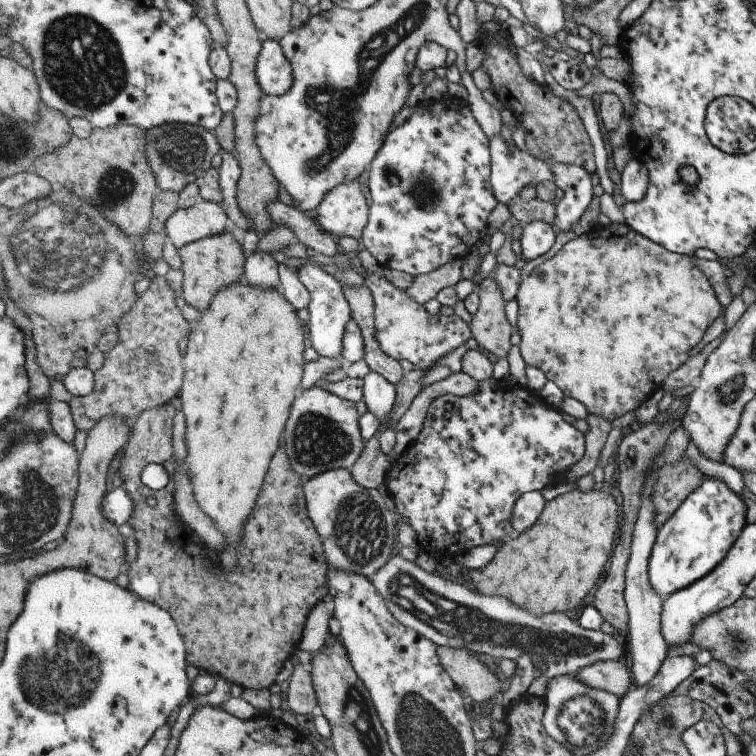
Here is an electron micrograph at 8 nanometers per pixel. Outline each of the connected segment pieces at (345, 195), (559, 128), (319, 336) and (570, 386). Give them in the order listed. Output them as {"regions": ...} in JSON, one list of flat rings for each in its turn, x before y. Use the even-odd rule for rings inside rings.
{"regions":[[[359,182,343,183,329,191,325,200,320,204,317,210,320,226,331,233,337,240,345,237,354,238,361,241,364,230,369,224,370,207,367,204,367,198,359,186]],[[504,28,492,34,491,42,485,46,486,54,482,67,490,74,493,88,505,86,511,96,514,116,525,130,525,145,535,158,542,161,578,164,589,174,595,172,592,146,581,122,581,116,572,104,557,97,548,85,534,83,528,78,520,66,516,48,511,42,511,36]],[[307,263,297,270,300,282,309,290,311,302,307,307,310,314,307,332,310,347,318,350,321,356,330,356,345,362,342,356,344,334,347,323,352,319,352,310,344,293,343,284,337,275,327,274,321,265]],[[610,222,608,228,608,232,603,231,603,226,601,226,601,230,595,230,595,232,590,230,588,233,583,233,565,243,555,255,524,277,515,299,519,306,516,324,518,334,521,336,519,348,527,366,534,366,543,370,548,380,555,382,566,396,579,400,585,406,589,415,597,415,600,420,611,422,613,418,619,418,627,412,635,411,642,402,661,387,661,382,665,380,667,374,673,372,677,366,687,360,689,350,695,344,701,342,701,337,707,326,723,314,724,310,716,301,715,293,713,293,707,278,695,266,689,255,669,252,661,245,637,234,625,222,615,226]]]}

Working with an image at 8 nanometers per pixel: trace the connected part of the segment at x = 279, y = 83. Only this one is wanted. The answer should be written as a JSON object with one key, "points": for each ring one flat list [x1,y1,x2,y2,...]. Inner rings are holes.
{"points":[[271,38,264,41,256,73,265,95,289,92,295,80,294,70,280,41]]}

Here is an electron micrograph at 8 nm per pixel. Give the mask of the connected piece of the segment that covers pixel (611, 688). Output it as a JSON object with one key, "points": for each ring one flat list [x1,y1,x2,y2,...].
{"points":[[597,661,584,666,577,674,582,683,617,696,633,687,632,674,623,661]]}

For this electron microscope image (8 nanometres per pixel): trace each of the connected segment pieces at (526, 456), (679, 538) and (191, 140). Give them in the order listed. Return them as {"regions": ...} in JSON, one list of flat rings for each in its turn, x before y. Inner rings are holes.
{"regions":[[[494,376,479,382,479,384,480,387,475,394,464,397,446,394,435,399,435,402,429,408,423,430,416,444,409,449,409,452,407,452,398,465,393,465,386,482,388,493,394,500,395,510,402,517,402,520,410,524,416,532,420,548,438,559,451,557,457,560,462,555,467,554,467,552,471,552,473,548,504,544,509,538,516,535,513,524,515,505,524,496,525,492,543,490,549,484,553,484,561,474,565,474,573,464,577,464,581,457,584,456,586,435,579,432,575,426,567,424,563,420,561,412,557,408,549,406,540,393,534,392,526,386,513,386,511,382,497,380]],[[703,477,701,484,684,498,669,520,666,520,665,524,660,526,656,532,648,556,647,569,648,581,653,590,659,596,663,596,665,593,671,594,709,574,720,564,721,559,725,558,729,547,745,526,745,510,746,504,741,496,731,492,720,480]],[[167,123,160,127,149,129,148,145,146,148,148,159,154,173,158,186,163,191,185,190,191,183,203,180,215,154,222,149,216,135,205,127,187,123]]]}

